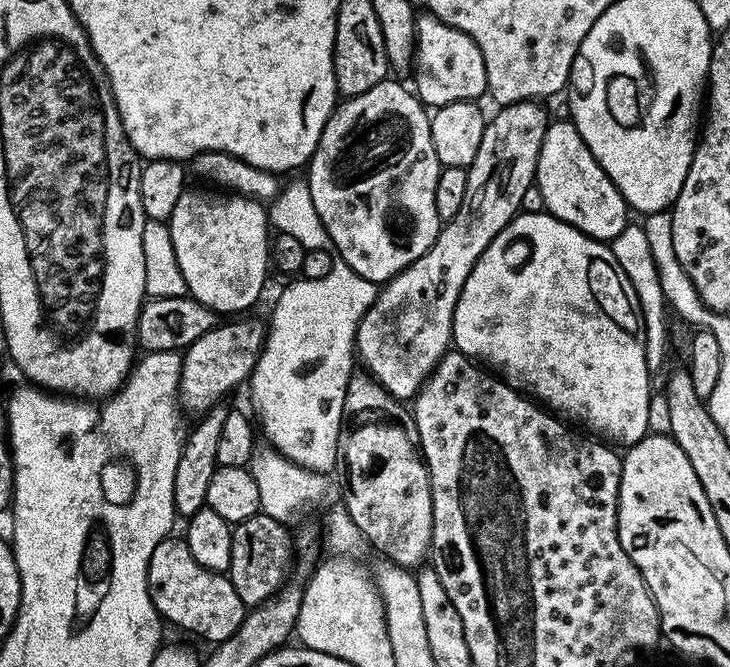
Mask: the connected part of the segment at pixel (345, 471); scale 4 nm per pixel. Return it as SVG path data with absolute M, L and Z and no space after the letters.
M353 374L348 383L346 398L344 399L344 419L340 426L339 472L341 478L344 479L342 507L348 511L350 518L354 518L354 526L358 526L358 530L364 535L365 541L369 545L373 544L380 551L380 554L385 554L387 559L399 564L401 568L419 569L429 559L432 546L432 487L428 477L428 468L424 464L424 457L420 451L420 439L418 438L416 422L412 419L411 411L401 401L397 400L395 396L391 396L378 381L367 374L361 374L361 376L360 374Z

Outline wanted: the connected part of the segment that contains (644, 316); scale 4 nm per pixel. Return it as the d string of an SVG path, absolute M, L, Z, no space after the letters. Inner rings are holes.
M629 222L622 230L622 234L618 234L610 241L610 247L614 258L618 258L618 266L622 266L622 270L626 270L626 278L630 278L630 282L634 286L634 294L638 294L644 349L646 350L646 366L649 373L656 374L656 371L663 366L664 355L668 352L668 324L664 321L666 303L658 271L655 270L654 258L651 257L646 230L639 223Z

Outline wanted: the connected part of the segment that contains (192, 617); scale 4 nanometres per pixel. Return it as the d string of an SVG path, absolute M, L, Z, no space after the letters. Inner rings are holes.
M170 534L158 546L154 546L154 554L150 554L148 567L148 589L154 606L165 621L177 624L215 646L228 640L242 626L246 615L246 605L238 598L238 590L229 582L222 572L206 570L190 554L187 539Z

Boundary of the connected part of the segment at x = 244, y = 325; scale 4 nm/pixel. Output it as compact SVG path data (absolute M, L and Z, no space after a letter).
M232 318L229 324L224 322L217 323L198 342L194 342L189 348L183 349L182 359L184 369L180 375L180 387L182 389L182 404L189 413L193 412L193 417L199 418L221 403L220 400L227 392L232 392L240 383L247 381L252 375L254 366L264 349L264 340L268 336L268 330L265 321L244 320L248 318Z

